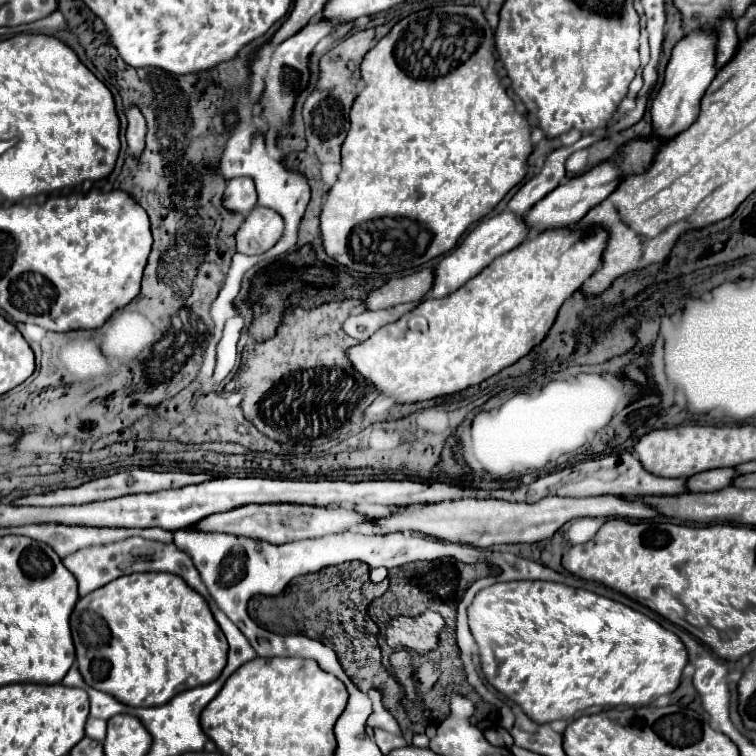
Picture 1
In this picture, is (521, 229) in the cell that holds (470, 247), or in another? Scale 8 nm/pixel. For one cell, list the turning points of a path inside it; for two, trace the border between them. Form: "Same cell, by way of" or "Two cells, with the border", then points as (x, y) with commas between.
Same cell, by way of (472, 243), (496, 227)

